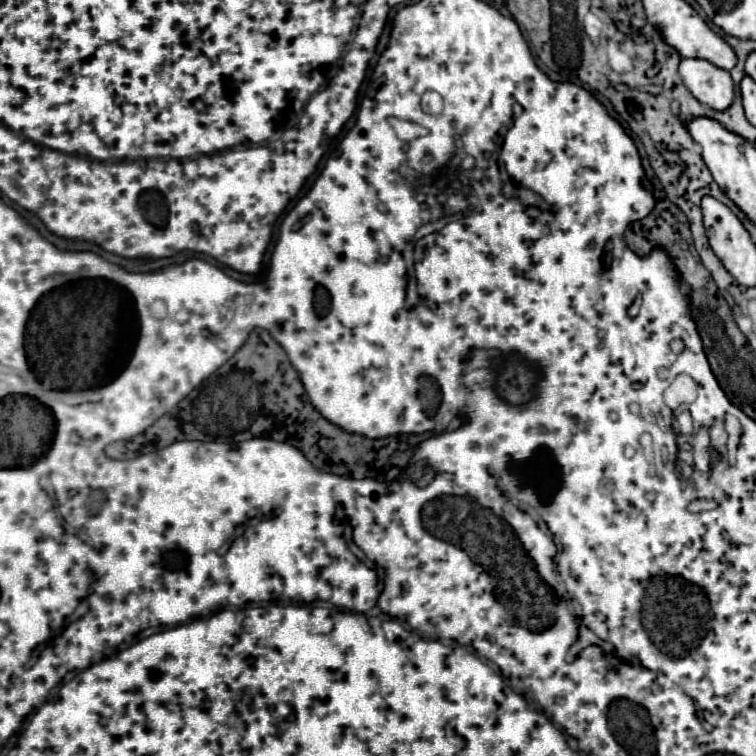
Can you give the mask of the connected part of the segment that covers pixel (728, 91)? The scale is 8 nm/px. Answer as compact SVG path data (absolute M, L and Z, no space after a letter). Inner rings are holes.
M682 59L680 77L690 93L716 111L726 111L734 101L734 81L728 71L704 59Z

